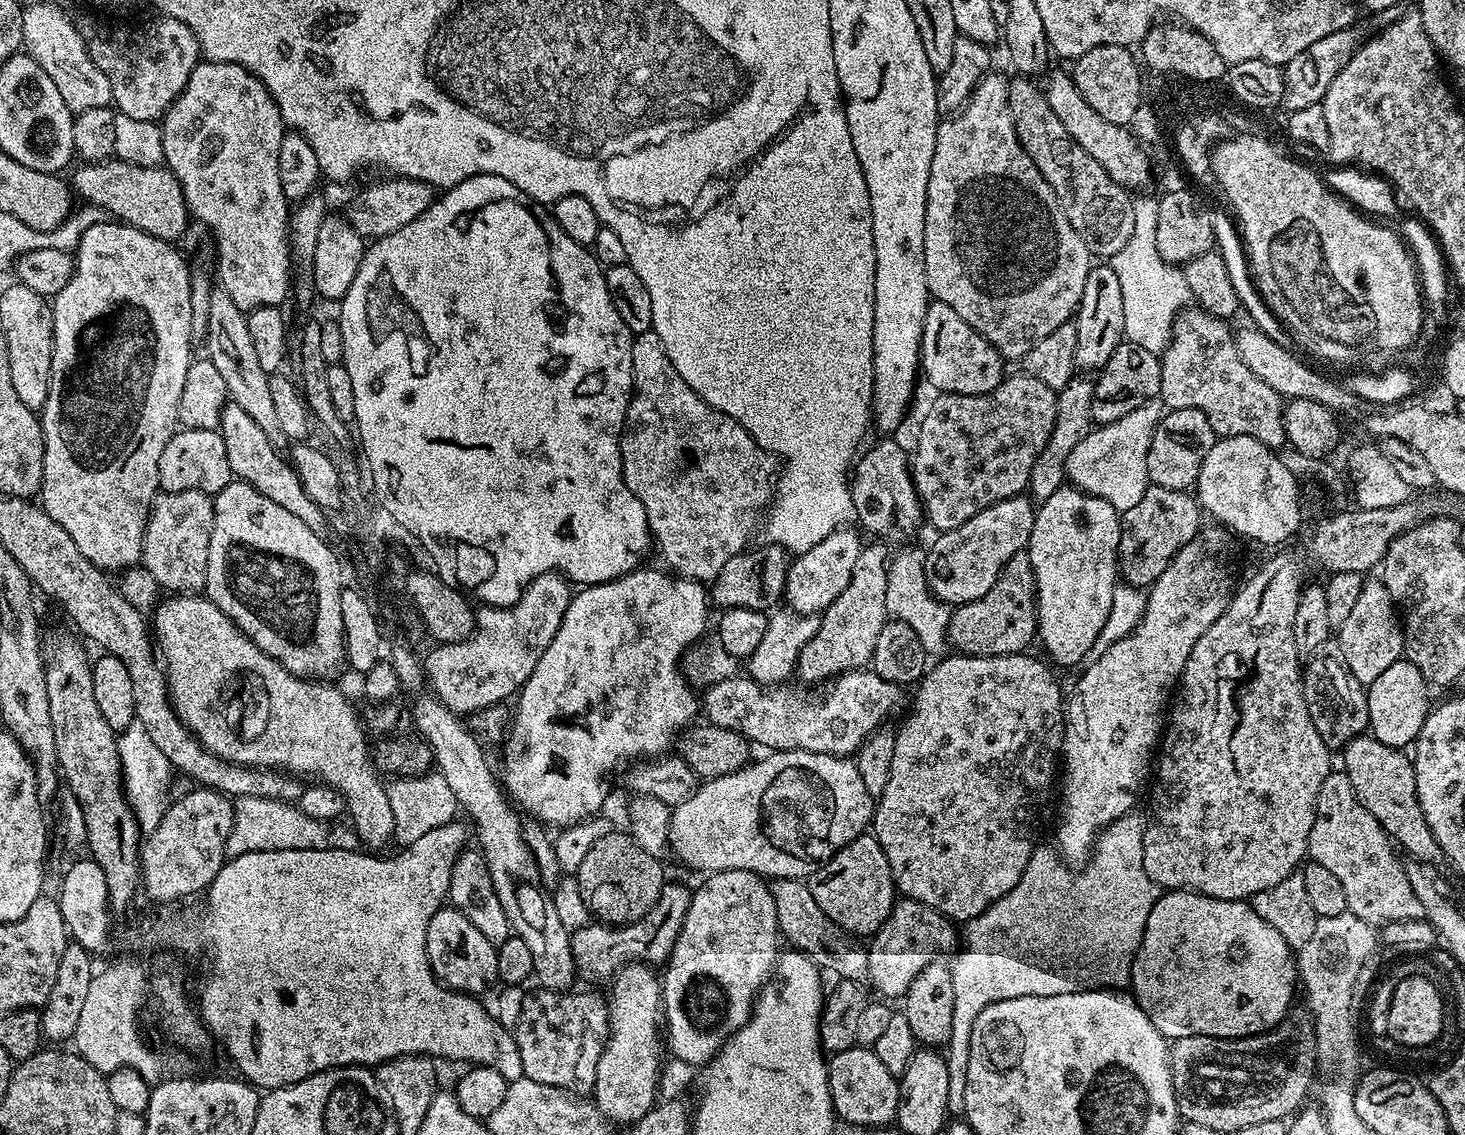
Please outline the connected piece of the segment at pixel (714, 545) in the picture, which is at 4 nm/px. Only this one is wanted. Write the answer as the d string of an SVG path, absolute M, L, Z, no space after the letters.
M656 332L635 333L630 358L632 401L628 403L624 431L620 434L624 481L634 498L642 502L655 551L660 551L661 558L669 564L667 567L686 580L714 581L730 558L745 551L752 531L755 528L757 531L762 513L774 495L777 457L760 448L737 420L714 410L682 382L682 374L678 374L670 358L666 358L662 338L658 338Z

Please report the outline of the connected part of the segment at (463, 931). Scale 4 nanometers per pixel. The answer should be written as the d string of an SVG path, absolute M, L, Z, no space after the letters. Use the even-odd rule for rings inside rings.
M442 906L426 926L426 954L436 979L454 992L481 994L498 980L496 945L485 938L457 908Z

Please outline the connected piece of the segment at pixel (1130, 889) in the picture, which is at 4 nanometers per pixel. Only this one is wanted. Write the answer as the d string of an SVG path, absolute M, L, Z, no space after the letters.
M1139 811L1127 812L1110 826L1106 826L1096 837L1092 846L1092 854L1079 870L1073 870L1051 847L1038 846L1030 854L1030 862L1026 862L1026 870L1022 870L1022 878L1018 878L1018 886L998 902L991 904L982 914L973 920L967 921L965 932L962 932L962 947L955 953L956 961L951 961L952 981L954 982L954 1022L950 1022L950 1038L943 1053L946 1062L946 1071L950 1073L950 1094L948 1095L948 1110L952 1114L963 1113L964 1099L966 1098L966 1082L970 1070L970 1030L974 1030L974 1022L978 1022L978 1014L986 1010L994 1002L1002 1002L1006 998L1026 998L1027 996L1049 996L1050 994L1074 994L1075 992L1095 992L1097 990L1120 990L1132 979L1132 963L1136 961L1136 952L1146 930L1146 918L1150 918L1150 910L1154 910L1154 902L1158 895L1158 885L1146 874L1142 866L1142 838L1144 837L1145 817L1139 816Z

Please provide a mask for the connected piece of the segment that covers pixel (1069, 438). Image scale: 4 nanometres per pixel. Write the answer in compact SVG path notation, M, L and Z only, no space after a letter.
M1074 378L1064 388L1057 391L1058 414L1054 418L1054 430L1050 434L1050 438L1046 438L1046 446L1034 458L1034 466L1030 470L1028 479L1026 492L1033 501L1043 502L1046 498L1050 498L1050 494L1065 487L1064 463L1066 458L1070 458L1070 450L1074 450L1074 446L1078 446L1078 442L1082 442L1082 438L1086 438L1086 434L1091 432L1094 427L1093 398L1094 383L1088 378Z

